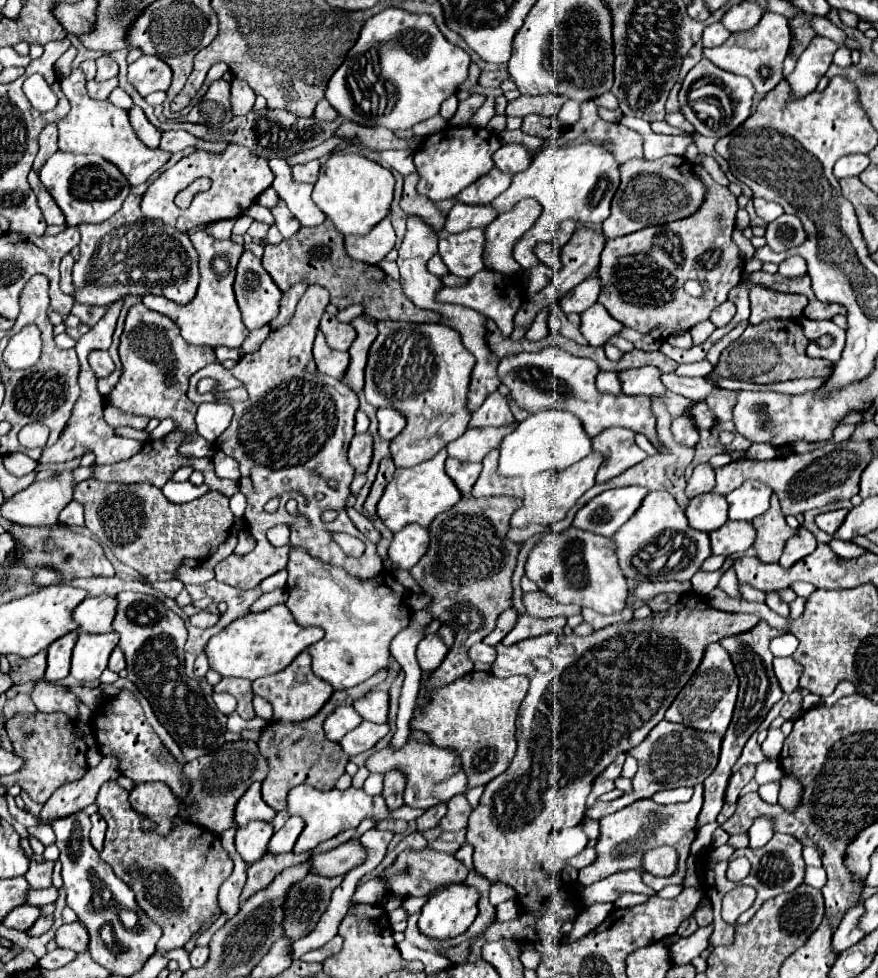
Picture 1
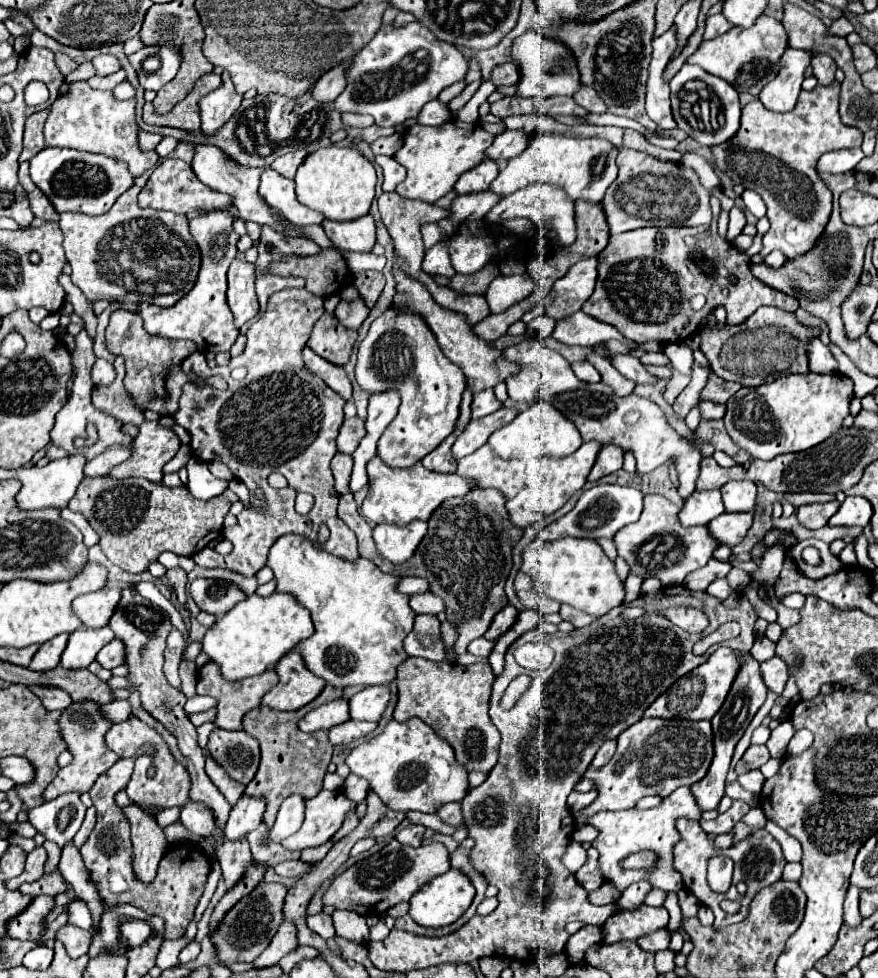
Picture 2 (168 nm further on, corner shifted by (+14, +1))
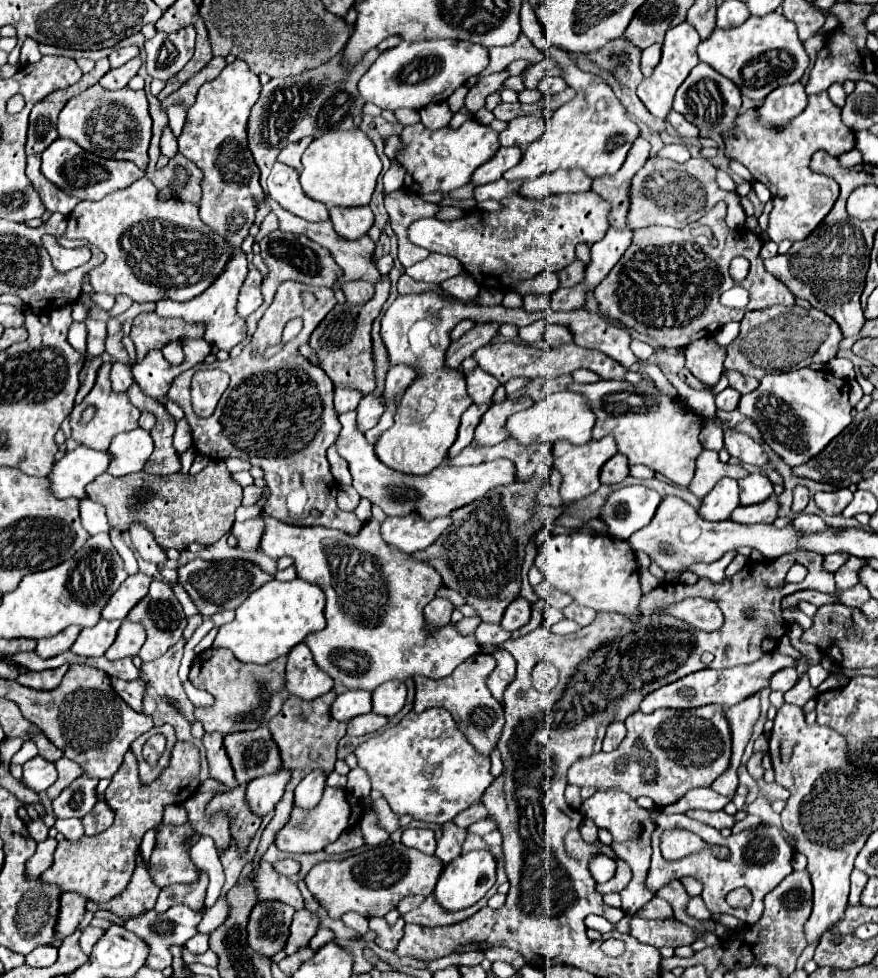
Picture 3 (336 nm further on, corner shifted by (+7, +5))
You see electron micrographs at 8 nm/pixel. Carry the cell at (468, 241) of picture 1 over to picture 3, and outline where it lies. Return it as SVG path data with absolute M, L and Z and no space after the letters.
M431 254L429 258L413 264L411 268L405 268L405 274L411 276L417 282L429 282L429 284L441 284L447 278L453 278L463 272L463 266L457 258L445 256L445 254Z

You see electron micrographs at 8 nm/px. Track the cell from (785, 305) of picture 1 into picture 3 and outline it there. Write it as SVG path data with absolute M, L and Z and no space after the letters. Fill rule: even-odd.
M723 202L713 206L697 224L707 224L711 228L717 246L711 246L705 236L697 236L691 240L691 226L651 226L635 230L633 242L623 258L595 288L599 312L623 322L627 328L651 336L661 346L685 348L697 338L713 336L727 322L739 322L749 310L763 310L775 304L795 304L789 288L783 282L777 282L777 278L773 278L763 268L763 260L759 256L759 250L763 246L761 238L747 230L741 232L727 228ZM735 256L745 256L751 262L751 270L741 282L741 286L749 290L749 304L741 310L725 308L719 302L721 294L735 286L729 276L729 262Z

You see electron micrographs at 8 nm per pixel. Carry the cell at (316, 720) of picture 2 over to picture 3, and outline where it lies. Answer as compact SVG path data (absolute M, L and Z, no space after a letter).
M347 690L339 694L331 706L331 716L335 720L351 720L361 714L371 712L371 692L365 690Z

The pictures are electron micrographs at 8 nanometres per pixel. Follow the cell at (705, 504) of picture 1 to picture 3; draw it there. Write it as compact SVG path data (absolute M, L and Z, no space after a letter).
M723 478L705 498L699 514L707 520L729 520L731 512L739 506L739 486L733 478Z

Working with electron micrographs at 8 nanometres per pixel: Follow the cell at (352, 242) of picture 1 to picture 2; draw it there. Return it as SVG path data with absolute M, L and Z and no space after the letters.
M370 214L356 218L354 222L324 220L322 228L332 244L344 252L372 252L376 244L376 226Z

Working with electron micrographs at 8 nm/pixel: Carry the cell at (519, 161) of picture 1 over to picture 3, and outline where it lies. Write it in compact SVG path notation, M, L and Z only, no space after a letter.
M521 116L509 122L509 126L499 134L501 146L521 146L525 148L545 132L547 120L537 116Z

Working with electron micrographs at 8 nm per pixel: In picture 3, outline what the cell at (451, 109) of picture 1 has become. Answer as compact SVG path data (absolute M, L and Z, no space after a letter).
M443 102L443 104L429 104L425 108L419 110L421 114L421 124L429 130L439 130L439 128L445 128L451 120L451 110L449 106Z

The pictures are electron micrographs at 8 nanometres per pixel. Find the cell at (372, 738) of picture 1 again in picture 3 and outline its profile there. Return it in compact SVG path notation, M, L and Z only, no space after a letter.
M369 712L369 714L363 714L363 716L355 716L353 720L349 720L349 726L347 726L347 734L349 736L365 736L365 734L371 734L371 732L377 732L379 728L383 728L389 720L385 716L379 716L375 712Z

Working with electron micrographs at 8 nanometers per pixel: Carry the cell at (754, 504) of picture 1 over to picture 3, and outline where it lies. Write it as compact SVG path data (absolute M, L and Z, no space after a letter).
M753 472L747 478L739 480L739 488L741 488L741 504L743 506L765 502L773 494L771 480L759 472Z

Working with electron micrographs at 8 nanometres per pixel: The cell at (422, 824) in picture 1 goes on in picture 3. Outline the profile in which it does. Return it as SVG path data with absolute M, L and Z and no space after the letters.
M407 828L403 832L401 842L409 848L421 850L425 854L433 854L435 852L435 834L433 830L425 830L425 828Z

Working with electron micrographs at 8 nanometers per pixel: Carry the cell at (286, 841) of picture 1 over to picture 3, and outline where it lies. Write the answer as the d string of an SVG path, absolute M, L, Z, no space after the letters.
M313 770L311 774L307 774L295 790L295 804L303 808L317 806L325 790L325 780L327 780L327 772L323 770Z

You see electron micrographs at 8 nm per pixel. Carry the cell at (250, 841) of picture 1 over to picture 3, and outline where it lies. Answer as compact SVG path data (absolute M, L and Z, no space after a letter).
M277 770L269 776L261 776L261 778L255 778L253 782L249 782L247 802L253 810L253 814L265 816L267 812L271 812L275 808L275 804L281 800L283 790L289 780L291 780L289 770Z

